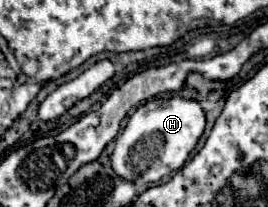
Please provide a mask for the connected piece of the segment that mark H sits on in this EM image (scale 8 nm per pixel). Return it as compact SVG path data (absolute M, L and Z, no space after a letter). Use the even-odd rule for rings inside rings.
M171 97L167 101L155 99L151 105L145 103L135 109L135 113L129 117L125 129L117 137L115 151L111 155L111 165L115 173L127 181L135 181L141 173L141 177L149 183L159 181L169 171L177 171L185 165L189 153L197 145L199 137L205 129L205 111L195 99L183 99L183 97ZM153 141L159 141L159 147L153 145ZM145 151L145 163L141 163L141 155Z

